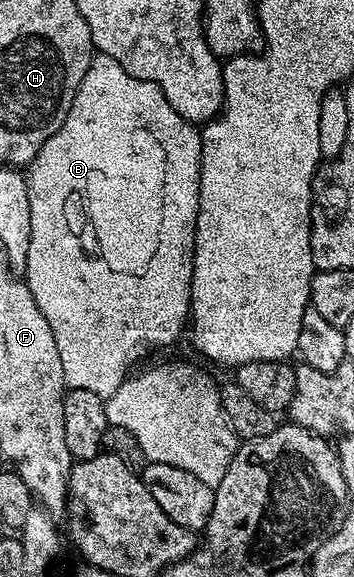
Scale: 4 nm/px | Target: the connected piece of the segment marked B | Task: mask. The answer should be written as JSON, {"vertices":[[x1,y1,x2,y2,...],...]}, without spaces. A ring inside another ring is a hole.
{"vertices":[[97,53,92,59,90,68,86,72,86,76,80,82,78,92,72,101,70,112,66,116,66,120,62,124,62,128,58,128,58,132,54,132,54,136,50,136,50,140,46,140,46,144,42,144,42,148,37,152,36,159,30,163,30,171,27,175,28,195,30,196,30,248,28,249,28,269,26,271,26,281,30,292,34,296,36,306,42,312,42,316,46,316,46,324,50,324,50,332,54,332,54,344,58,344,58,356,62,356,62,372,64,373,65,383,74,390,89,390,95,394,107,391,109,388,115,388,124,383,124,379,129,377,132,365,139,358,144,358,151,352,155,346,168,346,180,333,185,333,186,327,190,322,190,311,192,308,192,264,191,257,196,248,196,213,200,210,200,161,202,160,202,134,193,123,186,121,182,116,178,116,178,112,174,112,174,108,164,98,164,94,155,86,153,82,147,82,141,78,130,76,130,72,126,72,126,68,122,68,122,64,118,64,110,56]]}

